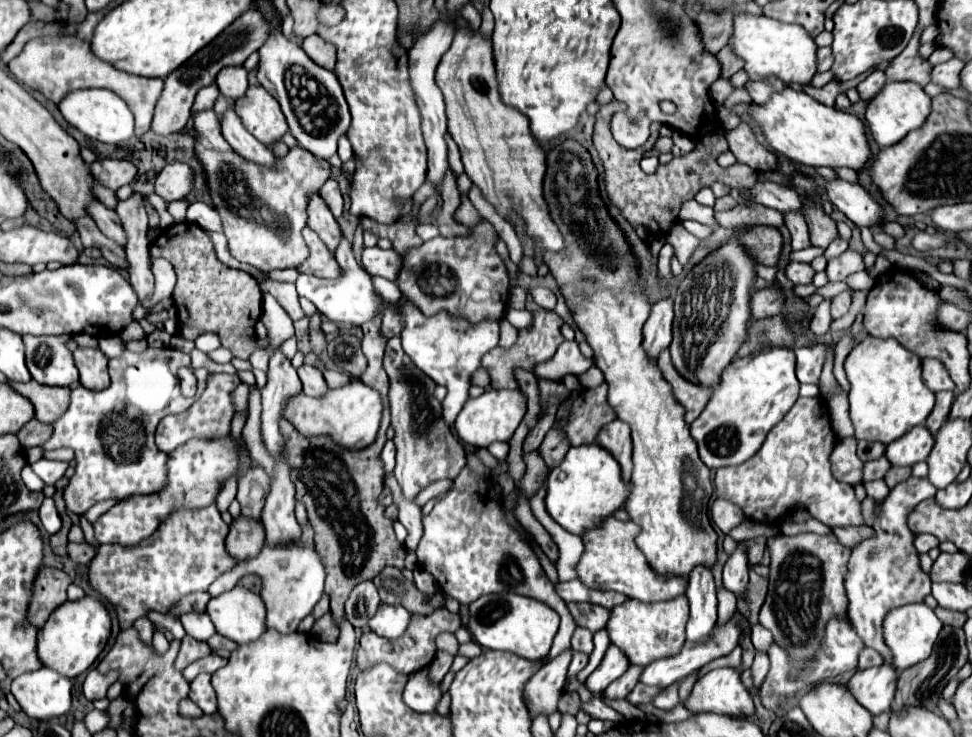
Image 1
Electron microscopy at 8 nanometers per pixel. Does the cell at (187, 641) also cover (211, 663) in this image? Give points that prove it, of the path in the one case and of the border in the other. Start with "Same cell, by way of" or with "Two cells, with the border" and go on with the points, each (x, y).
Two cells, with the border (182, 672), (190, 664), (192, 664), (192, 662), (195, 662), (200, 658), (204, 658), (204, 656), (207, 656), (211, 653)

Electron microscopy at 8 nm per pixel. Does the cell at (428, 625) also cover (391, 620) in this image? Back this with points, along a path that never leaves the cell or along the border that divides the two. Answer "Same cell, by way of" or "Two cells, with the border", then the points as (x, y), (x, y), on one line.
Two cells, with the border (371, 631), (384, 638), (399, 638), (408, 628), (411, 615)

